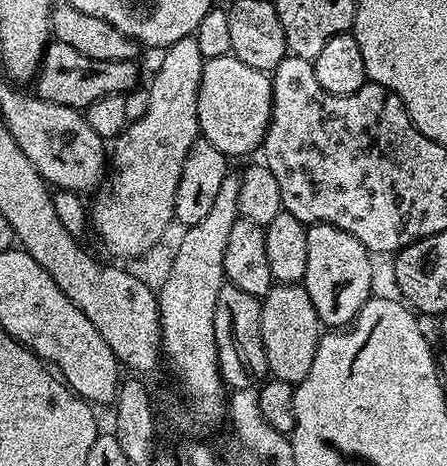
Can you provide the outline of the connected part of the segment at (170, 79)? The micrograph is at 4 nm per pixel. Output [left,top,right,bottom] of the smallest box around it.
[88,37,204,260]

